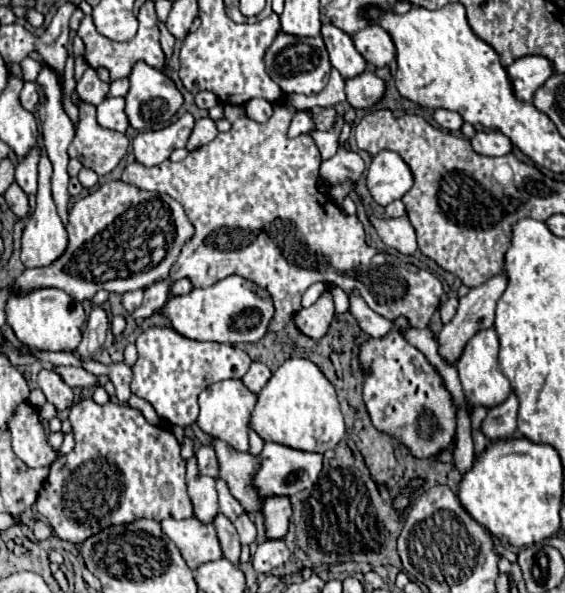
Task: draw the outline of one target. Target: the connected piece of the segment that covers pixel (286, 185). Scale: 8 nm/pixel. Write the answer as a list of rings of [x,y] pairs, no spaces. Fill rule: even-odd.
[[[287,101],[275,103],[271,119],[267,123],[257,123],[251,121],[245,113],[241,113],[241,107],[225,105],[225,119],[229,119],[233,127],[227,133],[219,133],[209,145],[191,151],[179,163],[167,159],[161,165],[145,167],[133,161],[123,169],[121,179],[125,183],[145,191],[161,191],[171,195],[183,205],[189,221],[195,225],[195,235],[189,243],[185,243],[177,263],[171,269],[169,279],[145,289],[143,303],[133,313],[135,319],[151,317],[151,313],[159,309],[163,301],[167,301],[171,281],[187,277],[193,287],[209,287],[217,283],[217,279],[241,275],[271,293],[275,303],[275,317],[269,325],[271,331],[279,331],[295,317],[301,307],[301,295],[317,281],[323,281],[327,289],[329,285],[335,285],[343,289],[349,297],[353,293],[359,293],[363,301],[385,319],[395,319],[403,315],[409,319],[411,327],[427,327],[443,295],[441,281],[425,269],[417,269],[411,263],[401,263],[395,255],[389,255],[387,251],[381,253],[369,247],[365,243],[365,231],[361,221],[355,215],[345,215],[341,207],[337,207],[329,199],[327,193],[319,191],[317,171],[321,165],[321,153],[309,135],[287,139],[287,125],[293,119],[293,113],[297,113],[297,109]]]

